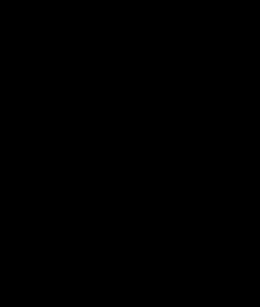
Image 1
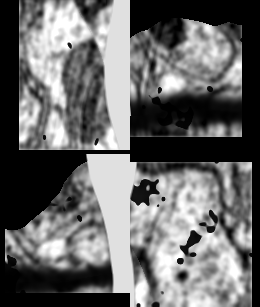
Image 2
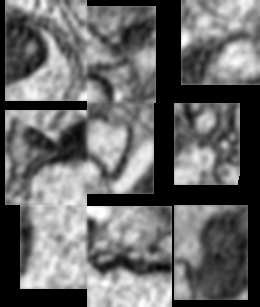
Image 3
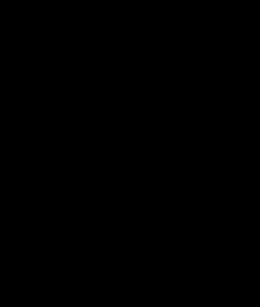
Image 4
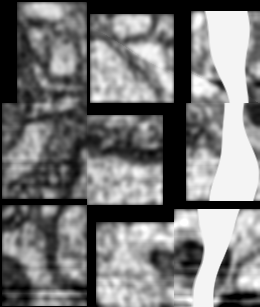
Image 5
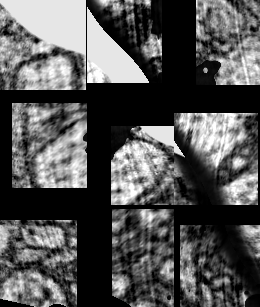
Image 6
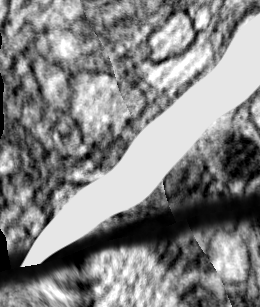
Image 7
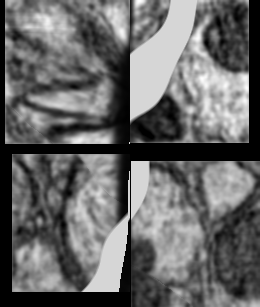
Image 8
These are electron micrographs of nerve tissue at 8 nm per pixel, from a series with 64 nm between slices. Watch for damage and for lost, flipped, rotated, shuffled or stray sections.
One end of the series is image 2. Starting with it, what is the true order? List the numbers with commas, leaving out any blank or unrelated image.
2, 3, 8, 7, 6, 5

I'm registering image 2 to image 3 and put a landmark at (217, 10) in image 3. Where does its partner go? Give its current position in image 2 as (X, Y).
(189, 71)

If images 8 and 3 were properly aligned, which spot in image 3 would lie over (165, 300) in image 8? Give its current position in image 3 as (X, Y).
(211, 259)

